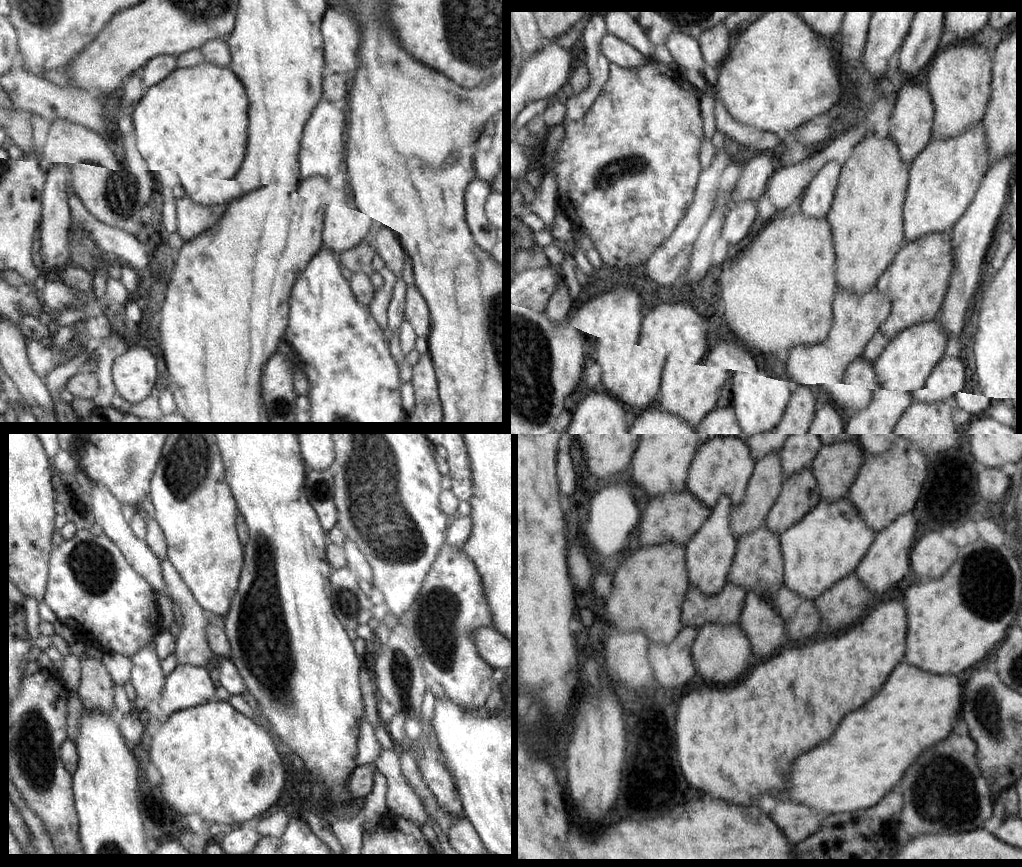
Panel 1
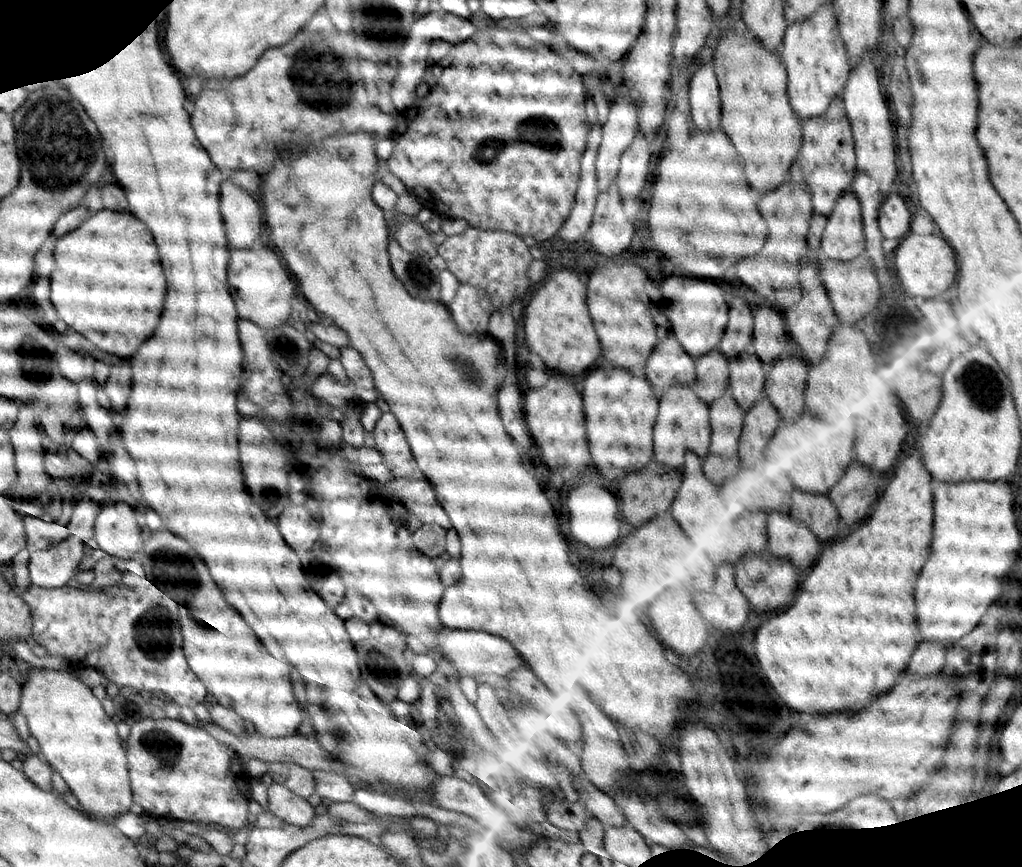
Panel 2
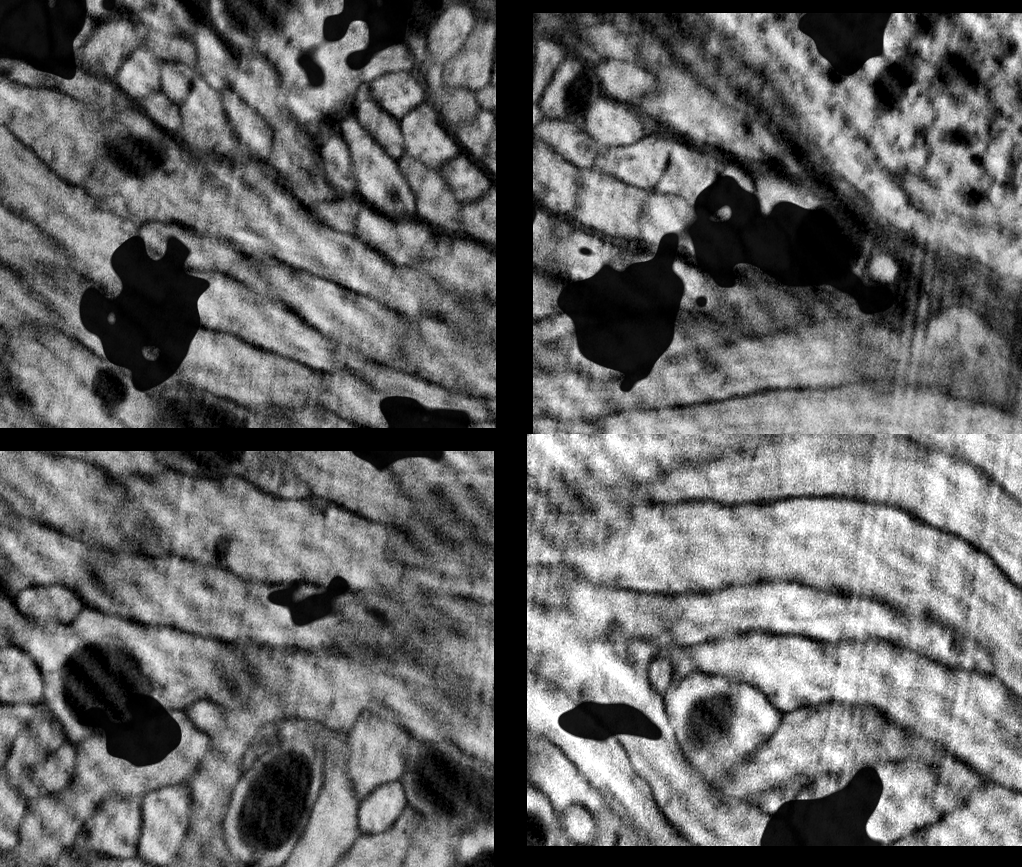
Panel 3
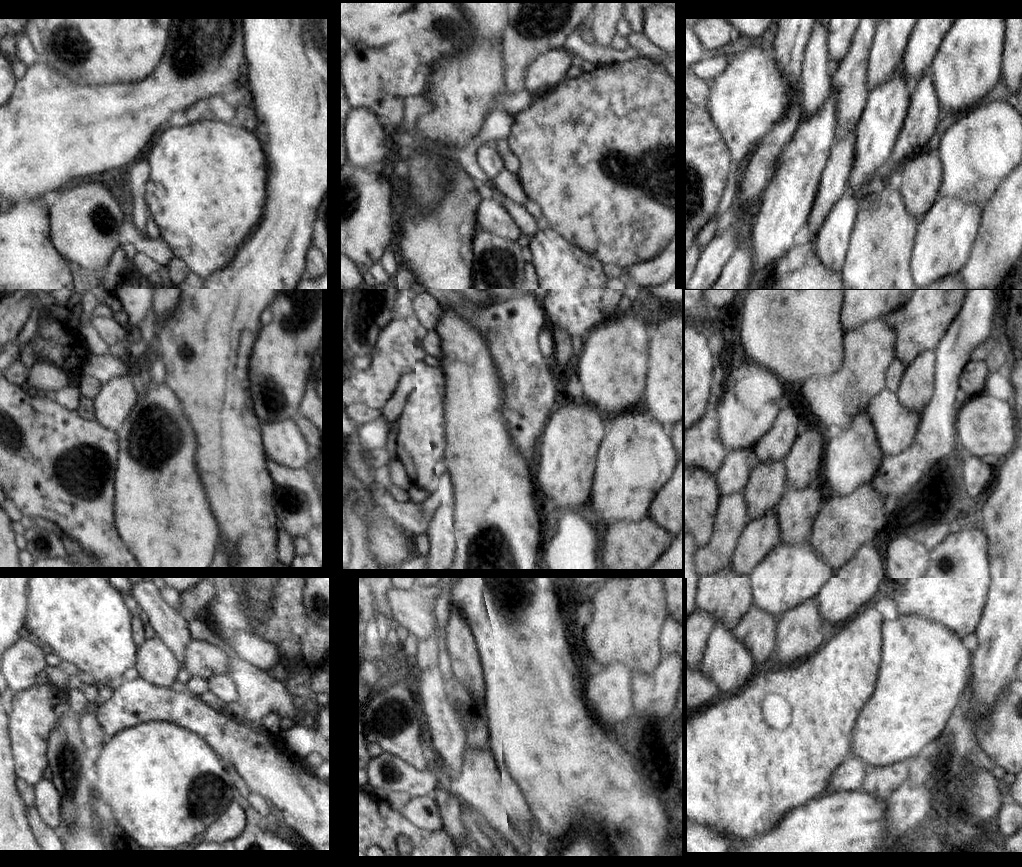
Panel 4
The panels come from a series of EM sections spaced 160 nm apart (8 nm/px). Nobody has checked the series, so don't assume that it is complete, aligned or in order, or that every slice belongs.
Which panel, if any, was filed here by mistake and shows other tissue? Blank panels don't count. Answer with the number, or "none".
3

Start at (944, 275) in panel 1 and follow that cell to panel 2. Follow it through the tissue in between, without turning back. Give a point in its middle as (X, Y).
(826, 162)

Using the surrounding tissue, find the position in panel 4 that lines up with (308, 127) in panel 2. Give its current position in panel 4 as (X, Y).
(447, 72)

